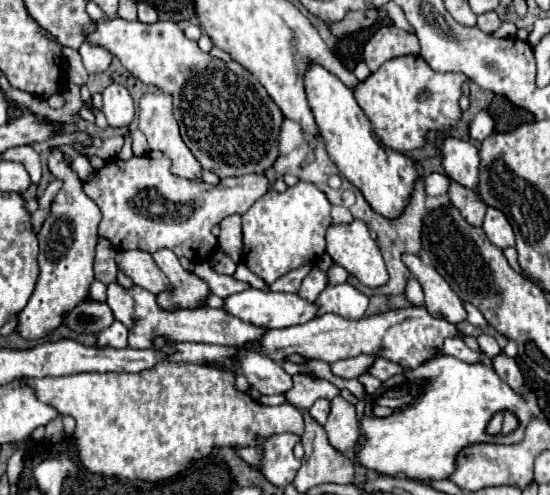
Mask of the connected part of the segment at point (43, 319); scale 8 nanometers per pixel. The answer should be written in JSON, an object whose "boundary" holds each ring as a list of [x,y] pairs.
{"boundary":[[[52,151],[48,167],[54,173],[54,177],[64,181],[64,187],[56,195],[52,203],[52,211],[42,223],[42,229],[38,231],[40,275],[28,305],[18,313],[18,327],[16,327],[18,335],[24,337],[26,341],[48,337],[52,331],[56,331],[62,325],[64,317],[74,307],[78,307],[88,299],[90,285],[94,281],[92,261],[94,261],[94,247],[98,239],[98,223],[102,219],[98,205],[82,191],[82,181],[70,169],[62,153]]]}

